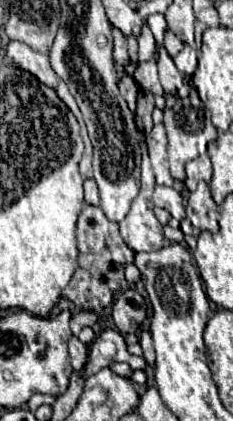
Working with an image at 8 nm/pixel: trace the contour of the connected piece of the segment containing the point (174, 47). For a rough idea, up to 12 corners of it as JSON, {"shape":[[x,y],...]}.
{"shape":[[171,31],[165,33],[165,49],[171,57],[183,49],[183,43]]}

